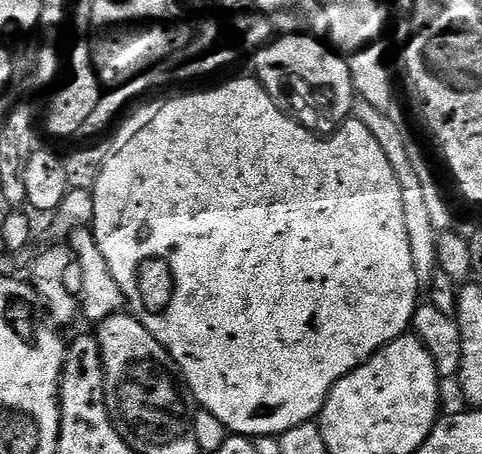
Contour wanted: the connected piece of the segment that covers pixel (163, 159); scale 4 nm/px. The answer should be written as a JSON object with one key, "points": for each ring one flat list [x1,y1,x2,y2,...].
{"points":[[255,78,232,80,229,84,222,85,221,88,210,89,209,92,192,92,189,96,176,96,173,100,164,100,160,105,152,104,149,108,134,113,128,128,132,133,121,142,120,148,118,144,118,147,106,158,106,166,102,166,102,175,92,187,94,218,90,227,96,236,98,250,102,250,102,258,106,258,106,266,110,266,110,274,114,274,114,282,122,286,122,294,131,315,140,320,142,326,146,326,146,330,150,330,150,334,154,334,154,338,158,338,158,342,162,342,162,346,172,355,174,362,180,367,180,373,184,375,186,382,192,388,195,403,203,411,214,414,218,422,227,426,229,433,253,438,257,436,278,438,283,432,290,430,290,426,298,426,307,420,316,420,324,408,330,390,343,376,365,364,379,348,386,347,392,340,398,339,409,331,412,316,417,310,420,300,418,298,422,292,422,286,414,274,414,258,410,258,410,234,406,234,406,218,402,215,402,190,398,186,398,178,394,178,394,170,390,170,390,161,386,159,386,154,382,154,382,146,378,146,378,138,374,138,374,134,370,134,370,130,366,130,366,126,362,126,362,122,354,118,347,120,331,136,321,138,317,133,303,128,297,120,283,112,272,101,270,94,266,94,259,80]]}

